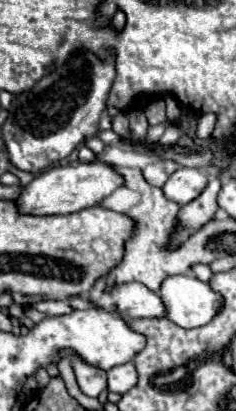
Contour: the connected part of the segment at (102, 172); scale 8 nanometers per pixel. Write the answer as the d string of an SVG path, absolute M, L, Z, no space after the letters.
M101 160L93 162L77 162L67 166L53 166L45 172L41 172L17 198L17 206L23 214L71 214L79 212L83 208L95 206L103 198L107 198L115 188L125 186L125 178L115 172L113 166Z

